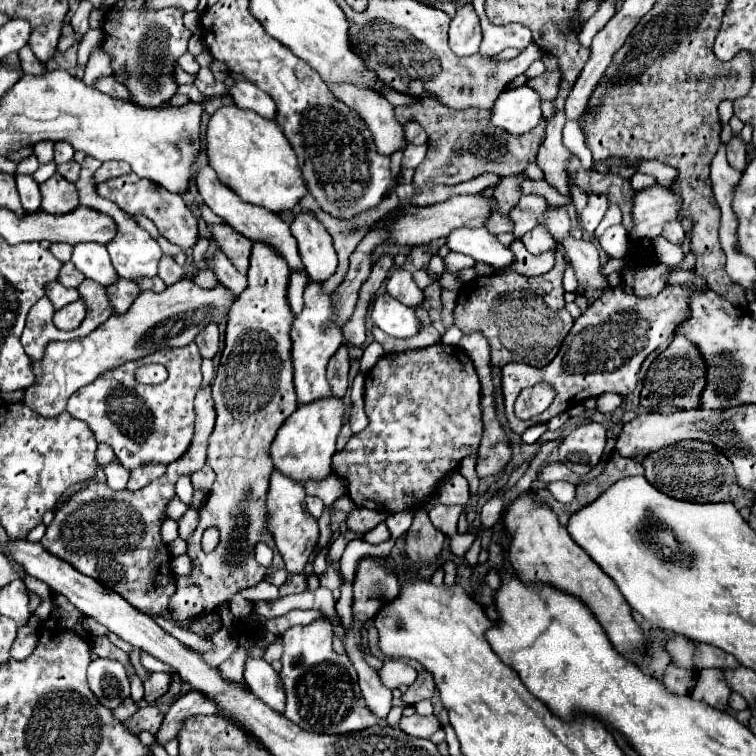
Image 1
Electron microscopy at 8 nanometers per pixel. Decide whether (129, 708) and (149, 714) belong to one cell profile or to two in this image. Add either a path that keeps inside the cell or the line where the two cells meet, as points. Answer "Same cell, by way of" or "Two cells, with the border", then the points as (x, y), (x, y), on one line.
Two cells, with the border (122, 722), (132, 717), (132, 715), (134, 715), (134, 713), (137, 713), (139, 709)

